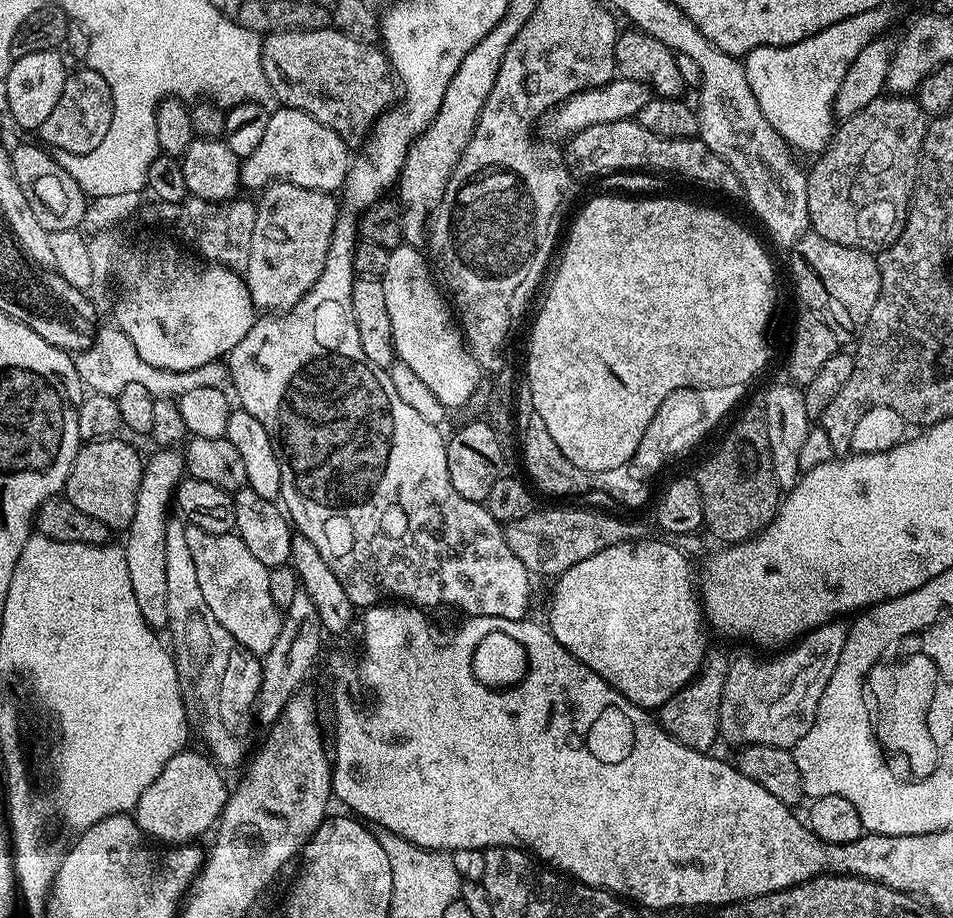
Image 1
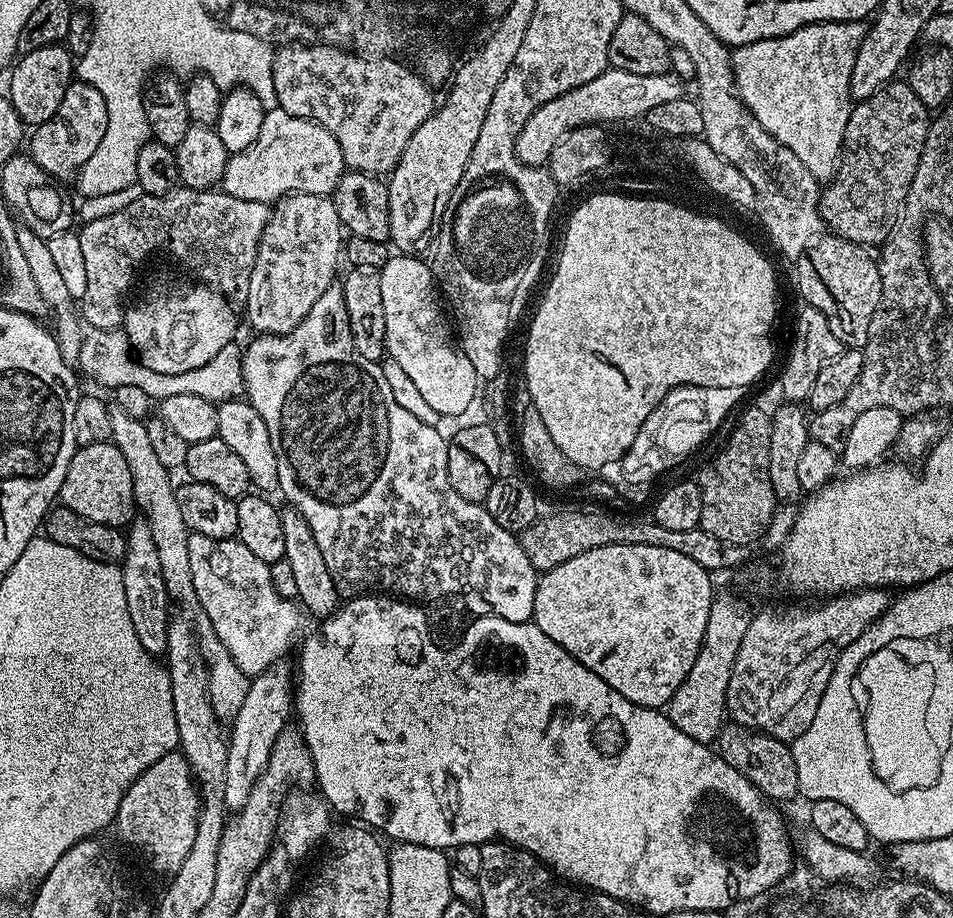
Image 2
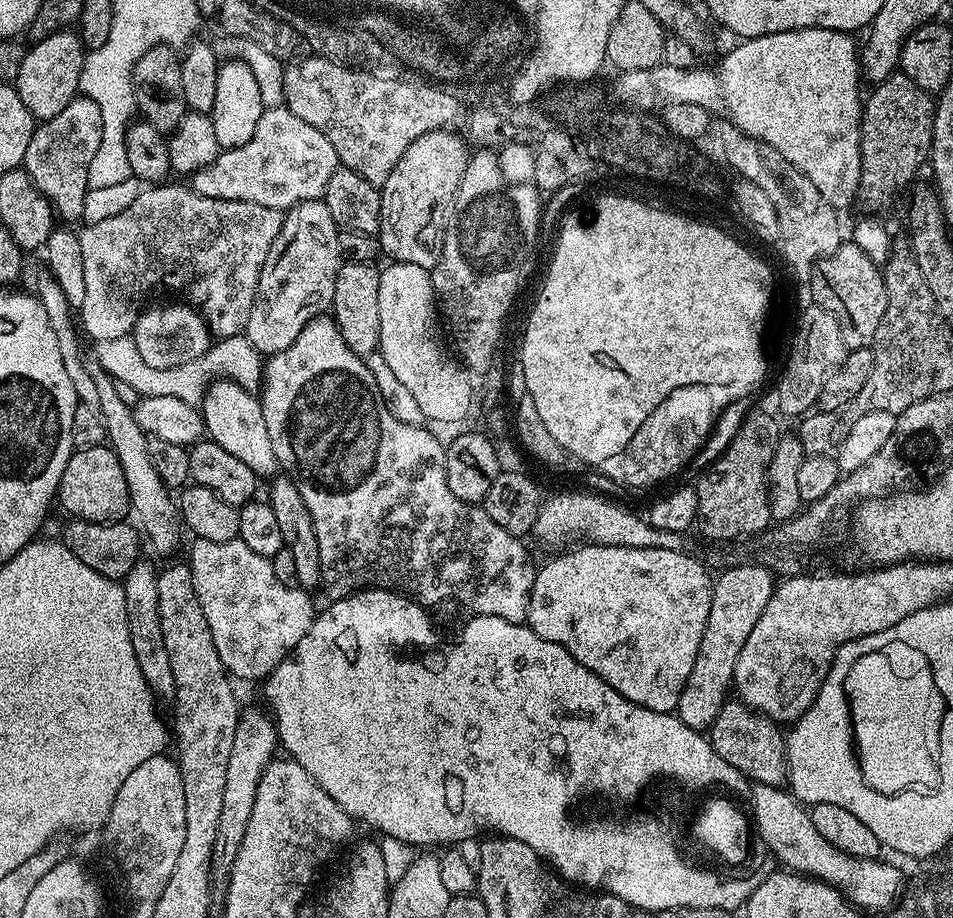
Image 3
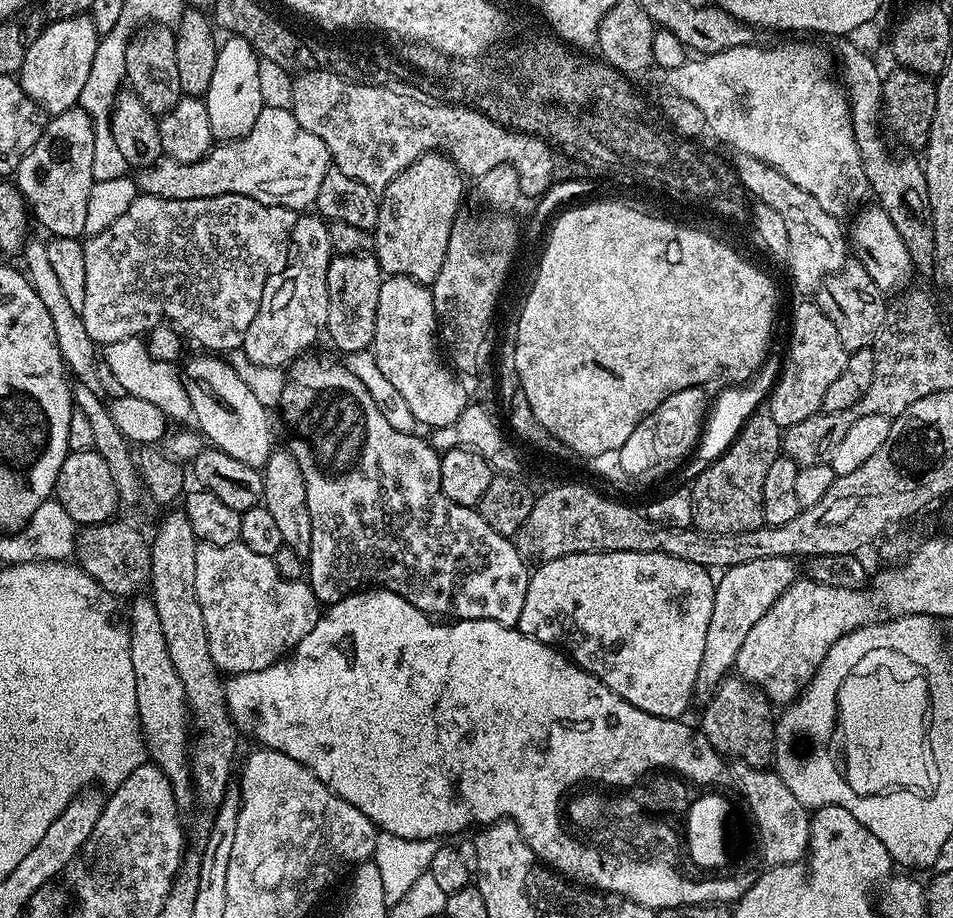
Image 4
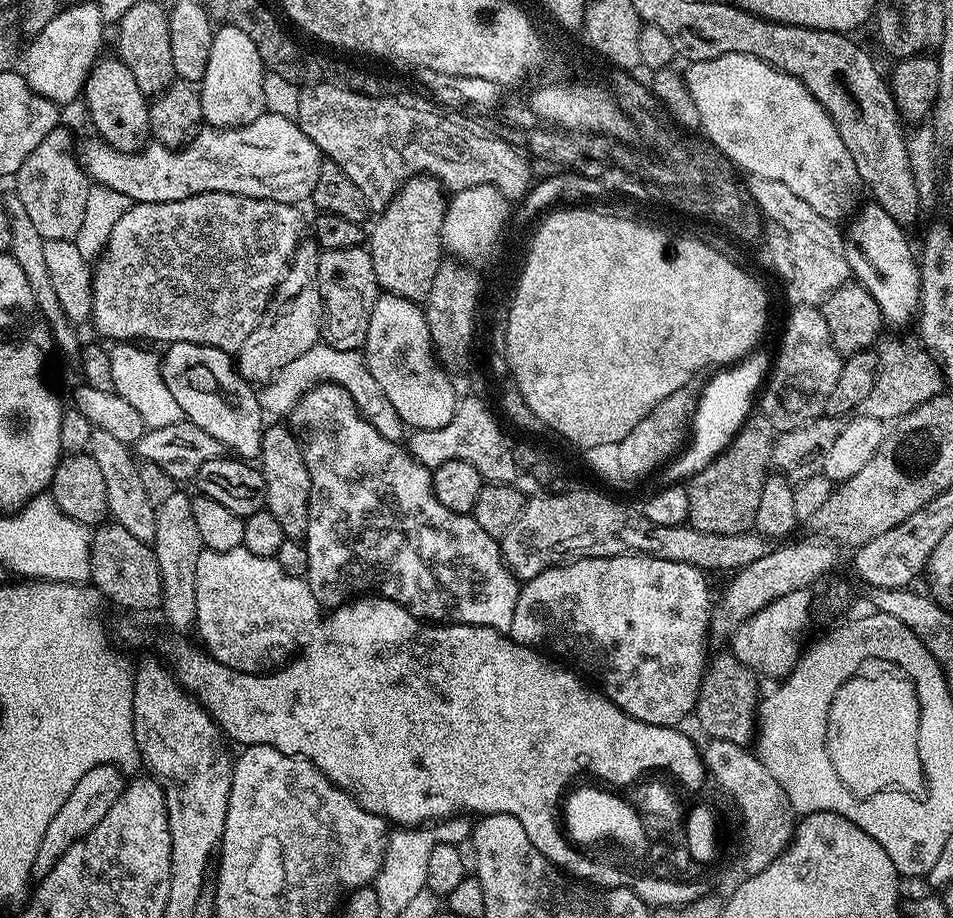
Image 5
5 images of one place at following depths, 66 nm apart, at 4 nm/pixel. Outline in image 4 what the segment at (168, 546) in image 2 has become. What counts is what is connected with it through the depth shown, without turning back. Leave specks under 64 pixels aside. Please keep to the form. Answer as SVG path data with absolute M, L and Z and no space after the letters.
M29 239L25 243L22 259L24 259L24 264L22 263L24 275L32 283L32 288L38 294L38 298L42 298L42 306L50 310L50 322L54 322L54 338L58 342L58 350L64 359L65 369L69 373L76 372L75 379L81 384L90 386L90 390L94 390L96 396L107 397L109 390L103 385L106 376L102 371L98 346L90 338L90 334L86 334L86 322L82 322L80 312L74 310L74 306L70 306L69 300L66 299L66 294L62 291L62 286L50 263L50 257L46 255L45 241Z

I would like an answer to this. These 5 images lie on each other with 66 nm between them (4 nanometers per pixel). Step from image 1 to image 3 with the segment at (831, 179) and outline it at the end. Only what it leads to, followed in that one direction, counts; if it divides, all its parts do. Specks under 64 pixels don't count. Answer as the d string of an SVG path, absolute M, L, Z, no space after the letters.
M899 70L892 73L888 79L877 83L872 93L867 93L860 114L860 192L862 200L870 207L876 208L884 204L899 188L904 188L916 176L916 171L925 167L932 150L932 127L934 126L933 97L923 92L906 74Z

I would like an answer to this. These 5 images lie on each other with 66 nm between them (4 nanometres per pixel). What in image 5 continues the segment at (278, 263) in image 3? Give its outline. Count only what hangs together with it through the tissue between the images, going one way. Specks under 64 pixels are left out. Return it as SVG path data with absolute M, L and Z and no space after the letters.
M301 242L297 246L288 265L288 271L284 273L276 293L268 303L268 311L258 322L254 334L250 334L246 342L242 342L235 362L241 378L249 384L267 384L278 374L278 370L282 370L282 366L294 362L298 354L306 354L306 350L310 350L310 346L314 346L321 339L324 303L316 281L320 253L321 249L312 242Z

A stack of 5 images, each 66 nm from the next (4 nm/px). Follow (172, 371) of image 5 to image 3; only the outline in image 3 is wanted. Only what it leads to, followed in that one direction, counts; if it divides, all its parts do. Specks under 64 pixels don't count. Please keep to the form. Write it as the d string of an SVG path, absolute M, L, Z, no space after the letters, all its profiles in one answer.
M213 380L205 387L202 415L207 435L222 450L242 458L257 478L272 478L277 475L278 465L274 446L270 446L270 434L266 434L266 418L262 414L259 399L253 393L242 390L233 380Z

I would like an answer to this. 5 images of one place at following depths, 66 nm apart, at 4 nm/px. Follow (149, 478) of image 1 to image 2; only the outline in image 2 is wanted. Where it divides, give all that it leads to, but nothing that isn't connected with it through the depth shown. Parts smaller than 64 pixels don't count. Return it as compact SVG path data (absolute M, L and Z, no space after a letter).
M133 519L126 535L128 546L120 569L122 586L126 586L126 606L130 610L130 622L134 625L134 634L138 634L138 642L142 642L142 646L150 655L160 658L166 653L170 597L166 582L162 578L162 561L158 558L158 546L154 544L154 534L150 526L143 519Z

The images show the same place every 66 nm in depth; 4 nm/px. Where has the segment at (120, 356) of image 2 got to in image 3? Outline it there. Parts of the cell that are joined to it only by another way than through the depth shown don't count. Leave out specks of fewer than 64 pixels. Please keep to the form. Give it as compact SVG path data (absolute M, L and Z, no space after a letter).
M131 335L122 338L106 338L95 341L94 358L106 370L115 382L134 386L140 396L161 396L162 398L178 398L187 404L199 405L204 399L206 385L213 380L233 380L242 390L259 393L264 379L264 363L262 353L248 340L247 335L222 336L209 343L208 349L189 364L173 368L159 368L142 362L142 354L138 354L138 346Z

